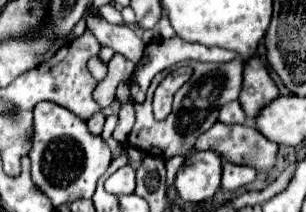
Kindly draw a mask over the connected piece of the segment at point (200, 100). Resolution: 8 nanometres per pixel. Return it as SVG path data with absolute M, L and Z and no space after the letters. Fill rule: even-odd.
M242 59L228 61L224 65L196 63L196 77L192 77L192 81L188 81L188 85L184 85L176 93L174 109L164 121L156 121L154 115L150 115L154 87L150 87L148 97L146 97L144 103L136 103L132 99L132 95L130 95L128 85L120 83L118 85L118 93L116 93L118 103L132 103L134 109L136 109L136 125L134 125L132 133L128 135L128 145L132 145L136 149L142 149L148 155L152 153L154 157L160 157L164 161L168 161L174 155L192 153L196 139L202 133L206 133L218 121L220 107L230 103L230 101L234 101L234 99L238 99L240 85L242 85L242 69L244 69L244 61Z

